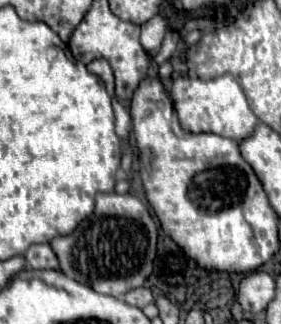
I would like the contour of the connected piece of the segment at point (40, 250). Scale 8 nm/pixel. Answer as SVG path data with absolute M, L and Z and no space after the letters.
M47 243L45 245L31 245L25 253L25 259L33 269L59 269L57 255L53 253L53 249Z

